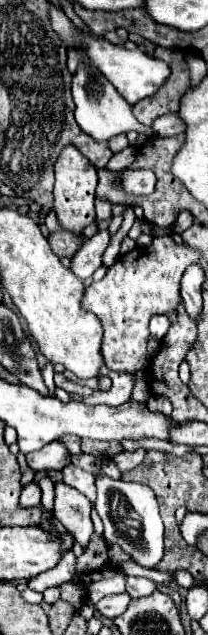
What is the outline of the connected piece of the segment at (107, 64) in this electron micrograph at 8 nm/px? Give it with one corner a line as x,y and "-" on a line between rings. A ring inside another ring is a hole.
84,35
84,39
86,39
86,43
82,43
82,47
78,47
76,51
68,51
68,69
70,69
70,73
76,71
80,61
94,63
98,67
98,71
102,71
106,75
106,79
116,87
116,91
130,105
134,105
134,103
138,103
146,97
152,97
166,83
166,79
170,77
170,67
164,61
146,55
142,49
128,51
128,49
124,49
120,45
112,45
104,39
98,41
90,35

